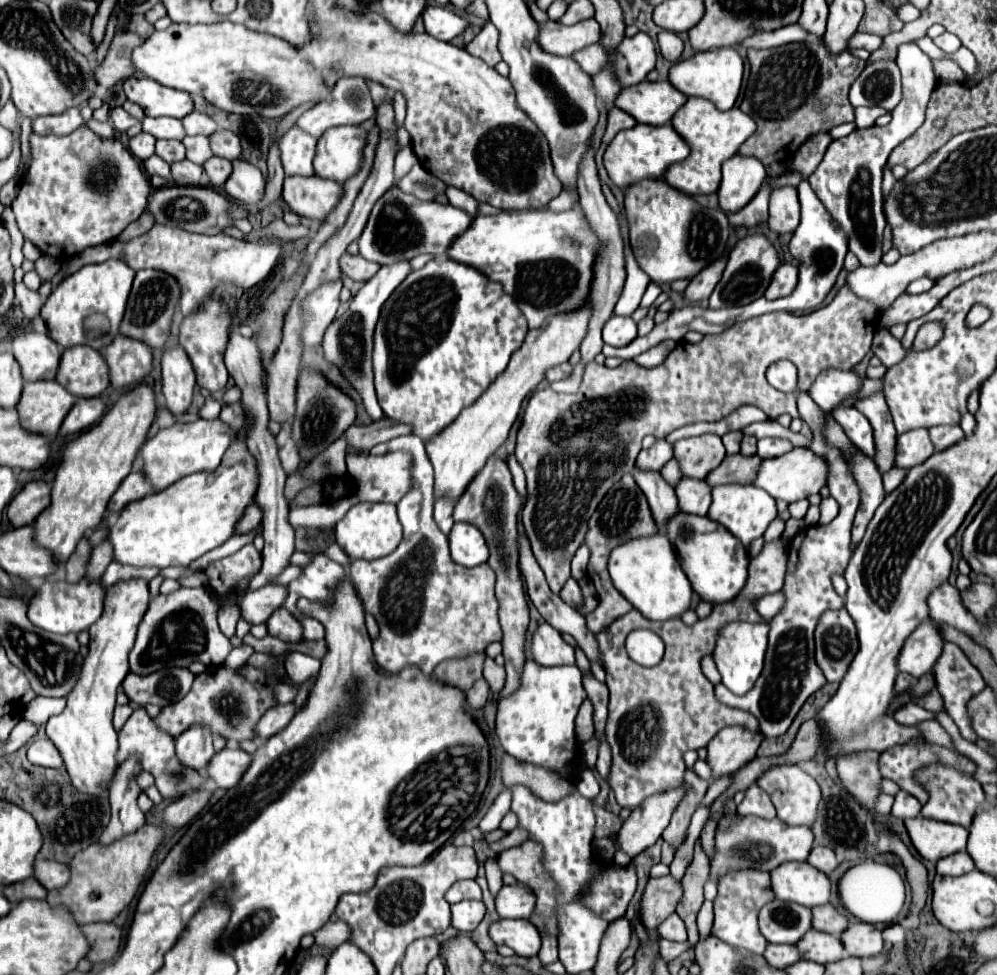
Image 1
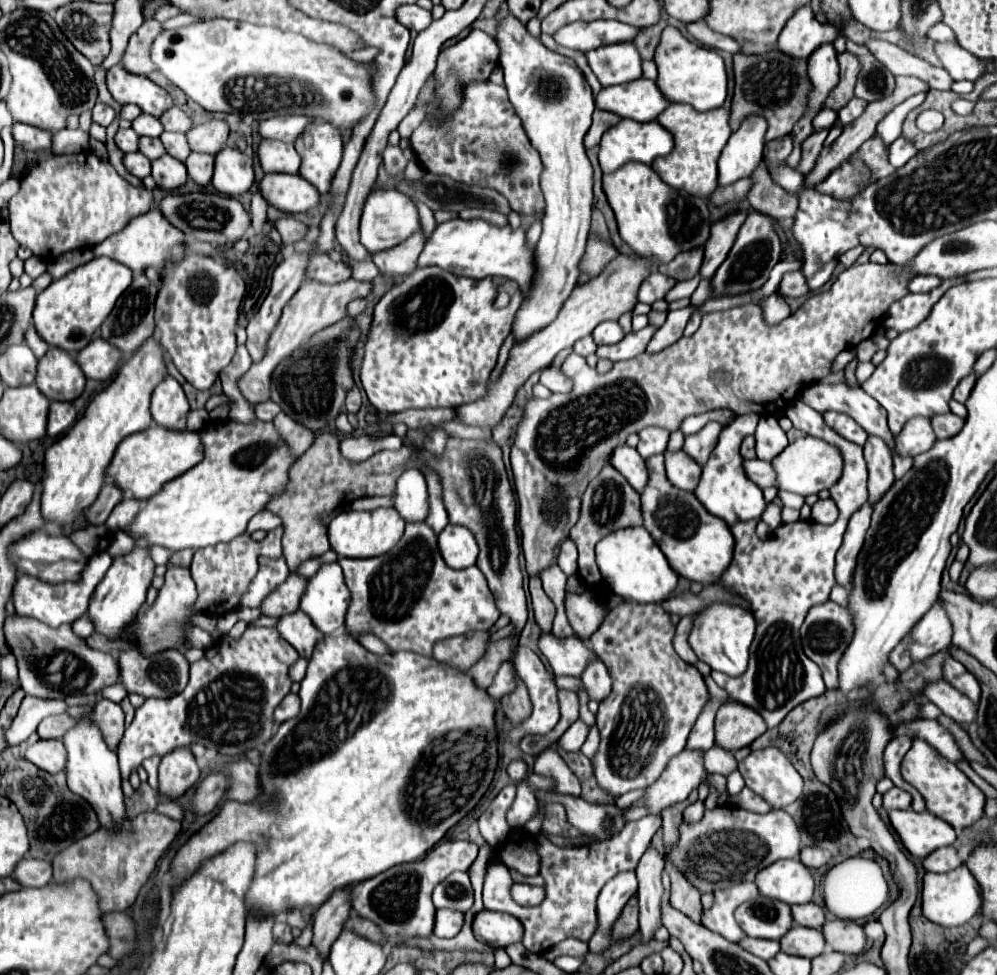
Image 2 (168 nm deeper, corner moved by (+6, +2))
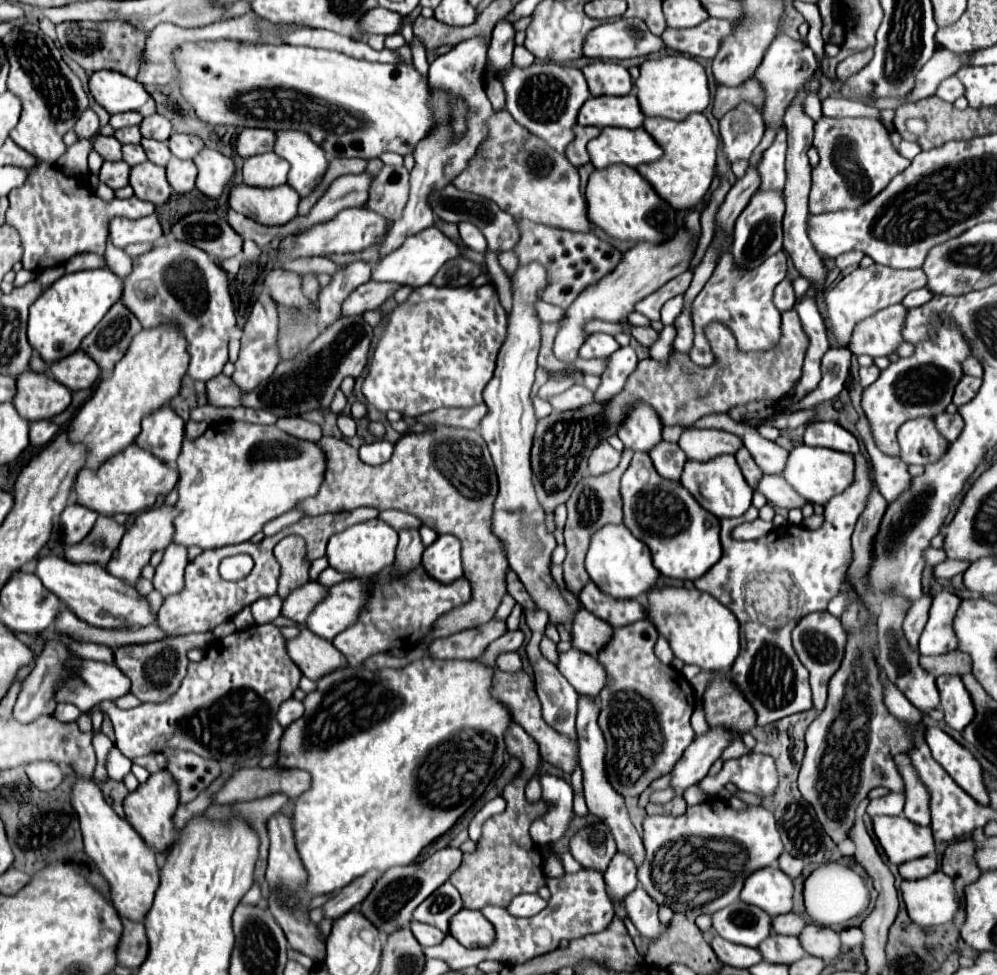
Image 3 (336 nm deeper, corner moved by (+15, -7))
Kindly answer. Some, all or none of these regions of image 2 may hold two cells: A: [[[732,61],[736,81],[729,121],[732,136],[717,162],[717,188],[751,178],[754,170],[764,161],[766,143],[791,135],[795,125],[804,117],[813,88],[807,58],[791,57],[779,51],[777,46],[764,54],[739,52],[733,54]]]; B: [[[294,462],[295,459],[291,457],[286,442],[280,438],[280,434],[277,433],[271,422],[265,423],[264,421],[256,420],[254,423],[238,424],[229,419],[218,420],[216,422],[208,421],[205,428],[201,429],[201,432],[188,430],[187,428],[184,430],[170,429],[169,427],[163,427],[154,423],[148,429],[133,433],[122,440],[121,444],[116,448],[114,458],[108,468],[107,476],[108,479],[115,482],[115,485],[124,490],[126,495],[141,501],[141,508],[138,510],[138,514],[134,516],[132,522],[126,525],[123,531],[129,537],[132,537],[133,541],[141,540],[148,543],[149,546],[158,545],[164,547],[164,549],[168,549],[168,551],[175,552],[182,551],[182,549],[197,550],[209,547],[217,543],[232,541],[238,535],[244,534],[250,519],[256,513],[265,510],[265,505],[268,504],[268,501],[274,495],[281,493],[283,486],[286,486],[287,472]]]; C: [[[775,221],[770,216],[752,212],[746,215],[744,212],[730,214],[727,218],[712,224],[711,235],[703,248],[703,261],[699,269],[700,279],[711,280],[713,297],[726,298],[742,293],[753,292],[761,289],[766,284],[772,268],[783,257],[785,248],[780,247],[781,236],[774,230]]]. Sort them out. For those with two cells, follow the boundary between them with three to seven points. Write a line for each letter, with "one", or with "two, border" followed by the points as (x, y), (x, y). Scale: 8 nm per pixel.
A: two, border (732, 132), (748, 116), (756, 114), (766, 123), (764, 138), (767, 141)
B: two, border (201, 432), (203, 457), (141, 502)
C: two, border (747, 215), (739, 227), (725, 259), (717, 267), (711, 279)

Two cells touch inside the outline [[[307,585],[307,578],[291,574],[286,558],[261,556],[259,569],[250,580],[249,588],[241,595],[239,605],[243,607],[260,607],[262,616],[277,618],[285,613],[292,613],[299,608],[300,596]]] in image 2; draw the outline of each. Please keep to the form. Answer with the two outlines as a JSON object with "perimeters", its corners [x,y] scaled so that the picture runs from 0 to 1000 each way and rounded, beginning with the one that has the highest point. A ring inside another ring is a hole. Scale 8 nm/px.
{"perimeters":[[[[262,570],[260,584],[251,595],[250,603],[242,610],[240,621],[244,623],[261,623],[269,608],[274,607],[278,600],[283,599],[292,590],[287,572]]],[[[292,589],[283,599],[263,615],[263,632],[278,634],[286,629],[293,629],[300,624],[301,611],[308,600],[308,593]]]]}

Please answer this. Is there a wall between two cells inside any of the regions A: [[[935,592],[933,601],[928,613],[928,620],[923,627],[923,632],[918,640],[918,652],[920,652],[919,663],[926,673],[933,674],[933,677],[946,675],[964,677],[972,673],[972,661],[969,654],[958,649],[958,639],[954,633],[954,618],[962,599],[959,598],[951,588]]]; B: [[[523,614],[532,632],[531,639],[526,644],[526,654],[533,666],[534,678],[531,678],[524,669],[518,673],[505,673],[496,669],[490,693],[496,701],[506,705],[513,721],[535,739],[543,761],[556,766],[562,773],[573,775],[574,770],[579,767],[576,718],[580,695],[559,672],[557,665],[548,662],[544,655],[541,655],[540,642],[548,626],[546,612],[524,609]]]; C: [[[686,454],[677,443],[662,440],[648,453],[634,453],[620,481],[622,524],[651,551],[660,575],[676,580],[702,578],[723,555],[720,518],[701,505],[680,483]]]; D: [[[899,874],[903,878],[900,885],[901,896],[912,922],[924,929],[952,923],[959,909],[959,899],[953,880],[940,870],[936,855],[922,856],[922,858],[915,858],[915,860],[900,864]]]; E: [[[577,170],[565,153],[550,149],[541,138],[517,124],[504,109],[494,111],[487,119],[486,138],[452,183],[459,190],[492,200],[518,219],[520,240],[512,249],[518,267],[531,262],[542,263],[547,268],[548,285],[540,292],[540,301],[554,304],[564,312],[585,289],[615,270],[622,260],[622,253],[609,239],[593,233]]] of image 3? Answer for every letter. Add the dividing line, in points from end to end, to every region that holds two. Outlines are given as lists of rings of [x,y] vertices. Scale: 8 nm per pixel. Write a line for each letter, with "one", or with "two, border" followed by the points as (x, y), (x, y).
A: two, border (957, 649), (934, 655), (920, 655)
B: two, border (534, 678), (535, 693), (542, 717), (554, 729), (577, 741)
C: two, border (648, 453), (658, 473), (663, 477), (679, 481)
D: two, border (939, 869), (924, 877), (903, 880)
E: two, border (518, 219), (526, 218), (569, 231), (592, 232)

